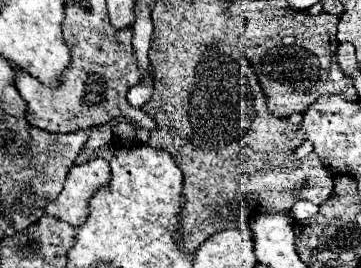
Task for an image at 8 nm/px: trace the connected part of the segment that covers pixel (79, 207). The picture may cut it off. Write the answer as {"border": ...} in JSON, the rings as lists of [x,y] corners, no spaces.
{"border":[[[92,159],[80,165],[72,165],[64,189],[54,201],[46,205],[46,211],[72,227],[82,225],[88,215],[88,199],[100,185],[108,183],[108,177],[110,169],[104,159]]]}

